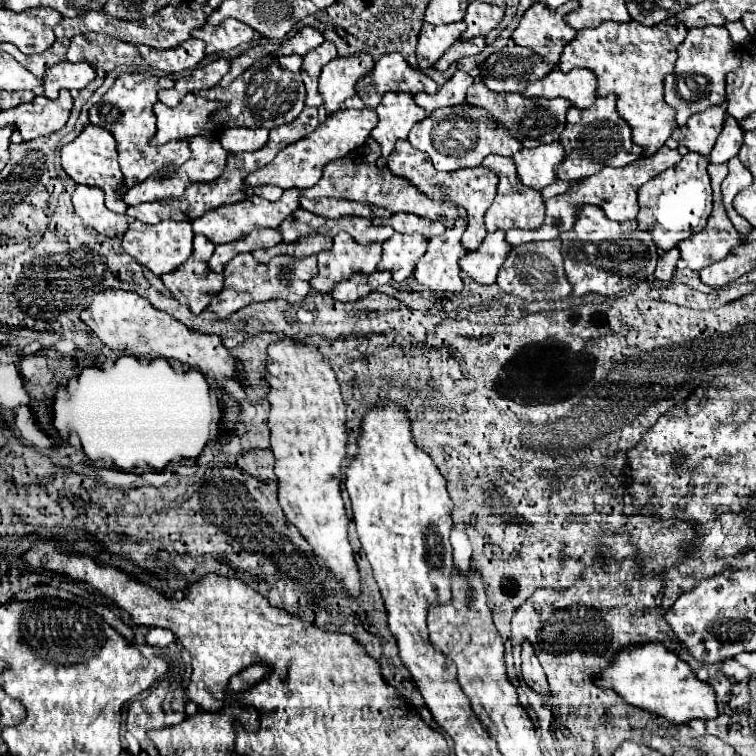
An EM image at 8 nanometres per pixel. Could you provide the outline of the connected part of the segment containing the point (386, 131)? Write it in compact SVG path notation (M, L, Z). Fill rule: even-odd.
M405 92L383 94L383 100L375 108L375 112L379 116L379 122L371 130L371 138L375 138L379 142L379 146L381 146L379 166L385 166L395 142L401 138L407 138L413 124L423 120L427 116L427 112L413 102L411 94L405 94Z

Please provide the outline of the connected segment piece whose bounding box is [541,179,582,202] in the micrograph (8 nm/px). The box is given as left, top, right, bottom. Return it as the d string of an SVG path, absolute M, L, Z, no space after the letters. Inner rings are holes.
M558 179L555 182L553 182L553 184L551 184L551 185L545 187L543 190L541 190L542 199L545 202L546 200L548 200L549 198L551 198L553 196L565 194L565 192L567 192L567 190L569 190L569 188L571 188L571 186L575 186L575 184L578 184L581 181L582 180L567 182L567 181L562 181L562 180Z

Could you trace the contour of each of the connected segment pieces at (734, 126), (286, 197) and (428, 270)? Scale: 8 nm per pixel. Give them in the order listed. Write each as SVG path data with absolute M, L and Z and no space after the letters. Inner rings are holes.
M727 116L723 130L721 130L711 154L709 154L709 160L713 164L729 162L733 156L737 156L741 142L743 142L743 130L739 130L739 124L733 116Z
M291 188L283 192L283 196L277 202L269 202L261 196L251 196L247 200L241 200L237 204L225 204L215 208L213 212L205 212L203 216L199 216L193 224L195 234L203 234L207 236L213 244L223 244L223 242L235 242L243 236L247 236L253 230L259 228L277 228L287 216L291 216L291 212L295 212L295 208L299 208L299 196L301 190Z
M457 220L451 230L441 236L429 238L429 248L415 268L415 280L427 290L461 292L463 280L459 270L459 260L465 256L461 246L461 236L467 228L465 220Z

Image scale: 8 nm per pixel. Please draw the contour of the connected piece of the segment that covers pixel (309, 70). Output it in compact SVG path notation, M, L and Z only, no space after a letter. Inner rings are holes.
M323 42L321 46L313 48L309 54L303 56L303 66L301 66L301 76L303 76L303 82L305 82L305 88L307 88L307 98L305 98L305 104L307 106L315 106L319 108L323 104L319 92L317 92L317 78L321 74L321 68L329 62L329 60L335 60L337 58L337 50L333 44L329 42Z

